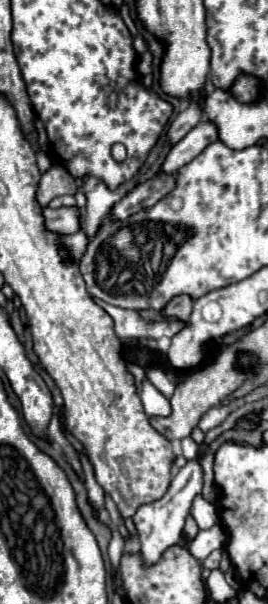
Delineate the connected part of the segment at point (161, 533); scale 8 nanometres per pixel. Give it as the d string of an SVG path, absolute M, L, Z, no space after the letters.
M188 461L186 467L172 479L172 485L168 489L168 493L150 503L150 505L142 505L138 509L138 513L132 517L134 523L136 523L136 529L138 529L138 539L140 539L140 555L142 555L142 561L144 561L144 567L150 567L150 565L156 565L160 559L162 559L162 553L180 543L182 539L182 527L184 527L184 519L190 511L190 505L192 505L192 499L202 491L202 467L198 465L198 461Z

